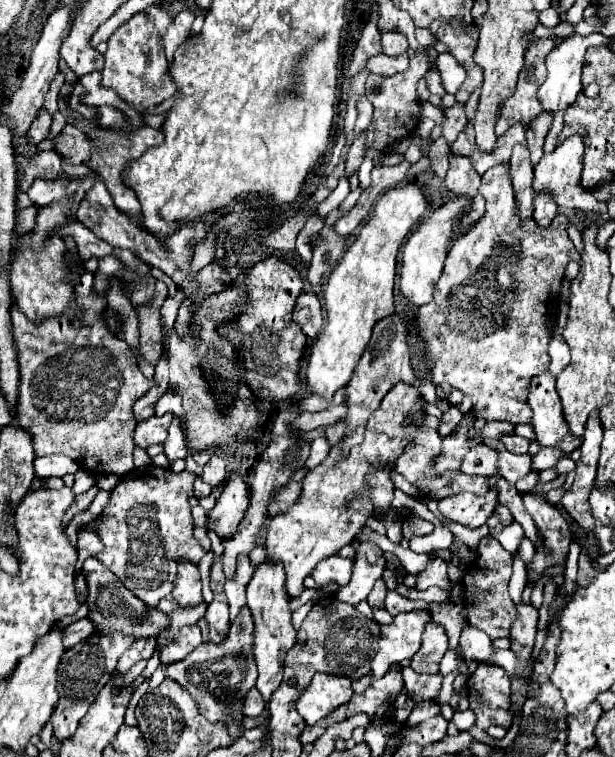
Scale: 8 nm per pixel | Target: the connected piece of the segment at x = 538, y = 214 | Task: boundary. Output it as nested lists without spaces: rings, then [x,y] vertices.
[[[540,192],[534,200],[534,214],[532,218],[540,224],[540,226],[550,226],[552,218],[556,216],[558,206],[554,204],[554,196],[550,196],[550,192]]]

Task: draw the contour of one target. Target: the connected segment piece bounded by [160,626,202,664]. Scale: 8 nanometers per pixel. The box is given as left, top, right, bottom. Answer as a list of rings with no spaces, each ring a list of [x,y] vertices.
[[[184,626],[184,628],[178,630],[178,634],[176,634],[176,638],[172,640],[170,646],[162,648],[160,660],[162,660],[164,664],[178,662],[178,660],[186,658],[200,642],[202,642],[200,628],[198,628],[198,626]]]

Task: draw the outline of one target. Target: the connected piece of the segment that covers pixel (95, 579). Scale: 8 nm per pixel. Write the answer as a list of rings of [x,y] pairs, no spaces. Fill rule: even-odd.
[[[88,558],[84,562],[84,574],[86,574],[86,582],[88,582],[88,606],[90,606],[90,614],[88,618],[94,622],[94,634],[108,634],[114,630],[126,632],[126,634],[134,634],[136,638],[140,636],[150,636],[150,606],[142,604],[142,600],[138,600],[128,588],[124,588],[124,584],[96,558]]]

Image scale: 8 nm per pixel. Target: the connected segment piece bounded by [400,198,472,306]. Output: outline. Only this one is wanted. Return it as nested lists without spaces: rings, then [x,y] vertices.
[[[456,198],[434,210],[426,220],[420,222],[420,226],[410,234],[408,242],[402,250],[402,270],[400,270],[400,292],[416,306],[422,306],[430,302],[434,296],[434,284],[438,282],[438,276],[442,274],[446,252],[450,250],[450,242],[454,238],[454,226],[460,222],[460,216],[464,216],[470,208],[470,198]]]

